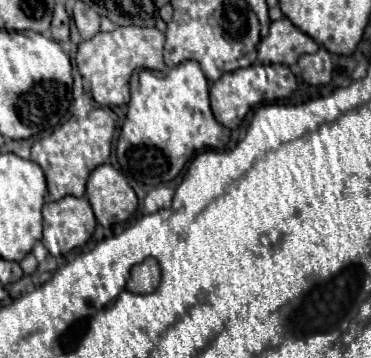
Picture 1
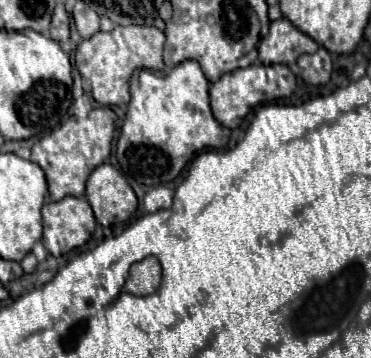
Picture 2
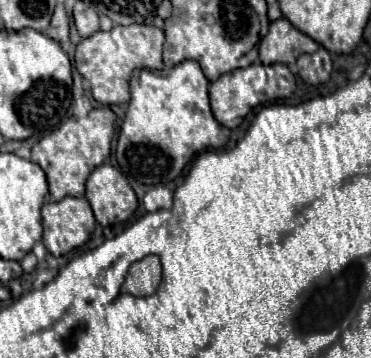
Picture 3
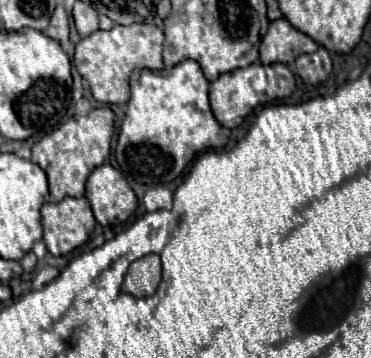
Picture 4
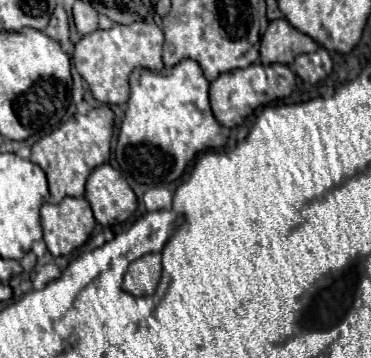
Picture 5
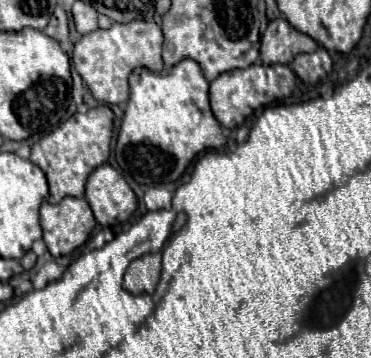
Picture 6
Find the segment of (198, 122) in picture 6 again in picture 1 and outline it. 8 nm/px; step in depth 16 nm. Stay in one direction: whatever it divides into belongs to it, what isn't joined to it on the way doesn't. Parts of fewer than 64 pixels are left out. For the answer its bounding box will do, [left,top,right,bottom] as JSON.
[116,60,228,186]

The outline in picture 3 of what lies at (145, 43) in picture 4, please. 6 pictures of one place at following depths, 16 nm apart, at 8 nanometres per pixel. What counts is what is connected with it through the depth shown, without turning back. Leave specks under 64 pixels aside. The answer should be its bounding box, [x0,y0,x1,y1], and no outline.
[76,24,164,106]

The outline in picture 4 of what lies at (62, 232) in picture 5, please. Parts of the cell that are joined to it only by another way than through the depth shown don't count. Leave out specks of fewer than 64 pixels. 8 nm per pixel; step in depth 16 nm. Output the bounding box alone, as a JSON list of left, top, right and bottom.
[42,196,96,256]

